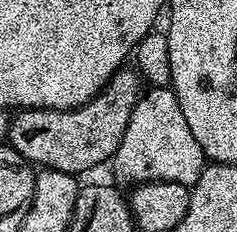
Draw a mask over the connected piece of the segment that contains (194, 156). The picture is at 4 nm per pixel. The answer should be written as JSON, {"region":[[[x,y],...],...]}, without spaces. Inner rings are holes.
{"region":[[[172,87],[142,91],[111,161],[113,180],[121,186],[147,184],[151,180],[192,186],[203,174],[206,163],[205,151],[195,142],[195,134],[191,134],[191,126],[187,126],[187,118],[179,110],[179,98]]]}

